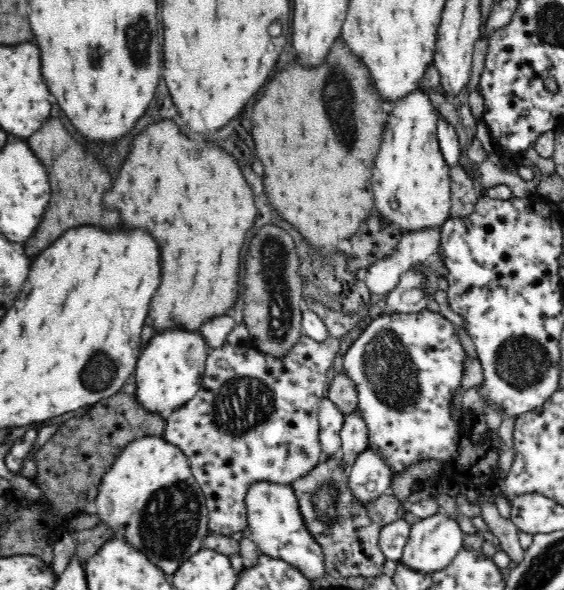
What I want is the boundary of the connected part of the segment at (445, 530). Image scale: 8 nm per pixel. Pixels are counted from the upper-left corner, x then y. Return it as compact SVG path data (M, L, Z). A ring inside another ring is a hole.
M442 511L427 519L417 519L417 522L410 524L410 535L408 535L407 544L403 547L402 557L399 559L406 567L419 573L434 574L440 572L444 567L450 565L450 561L458 555L460 549L463 548L464 532L460 530L458 523L449 517Z

